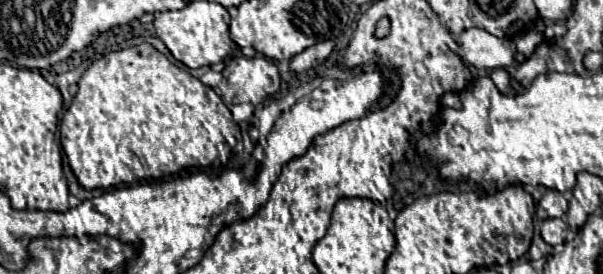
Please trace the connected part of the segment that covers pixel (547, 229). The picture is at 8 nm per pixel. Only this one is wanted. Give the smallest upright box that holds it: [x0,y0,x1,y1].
[541,219,569,245]

